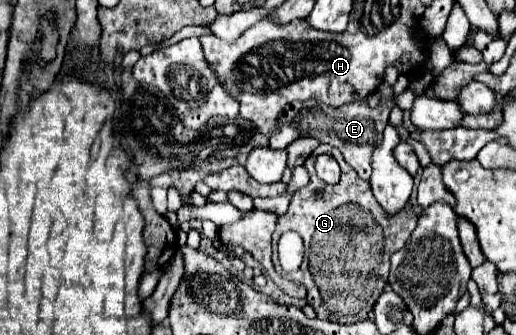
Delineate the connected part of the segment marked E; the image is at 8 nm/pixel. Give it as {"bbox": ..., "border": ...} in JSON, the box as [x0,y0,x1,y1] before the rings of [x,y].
{"bbox":[270,83,394,179],"border":[[[382,83],[378,89],[382,89],[382,105],[376,109],[366,109],[358,105],[332,109],[330,105],[316,103],[312,99],[308,101],[292,101],[284,107],[284,113],[278,115],[278,131],[270,135],[270,145],[274,149],[286,149],[296,137],[316,137],[320,143],[328,143],[332,147],[338,147],[346,159],[346,163],[364,179],[370,179],[372,167],[370,157],[372,151],[380,145],[384,127],[388,125],[388,115],[394,107],[392,101],[392,87]]]}

